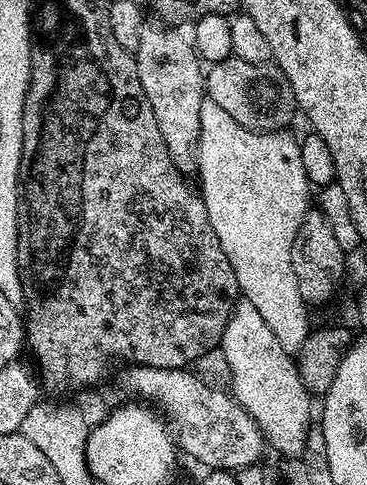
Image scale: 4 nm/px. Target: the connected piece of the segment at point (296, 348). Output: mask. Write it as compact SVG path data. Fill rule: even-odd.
M206 100L201 106L197 171L201 178L199 193L205 202L211 228L215 228L215 236L219 236L223 252L227 252L227 260L231 260L231 268L235 268L240 297L255 304L275 340L279 340L285 351L294 356L301 351L311 333L310 307L303 300L299 284L295 284L295 272L291 269L291 244L295 244L295 236L311 209L311 185L303 170L300 148L300 141L296 137L293 139L285 130L248 130L231 120L229 113L223 112L219 104Z

